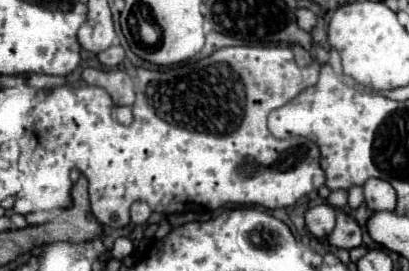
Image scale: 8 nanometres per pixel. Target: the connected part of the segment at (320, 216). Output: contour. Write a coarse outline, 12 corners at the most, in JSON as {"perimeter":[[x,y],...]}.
{"perimeter":[[317,205],[305,213],[305,225],[317,239],[335,227],[335,209]]}

